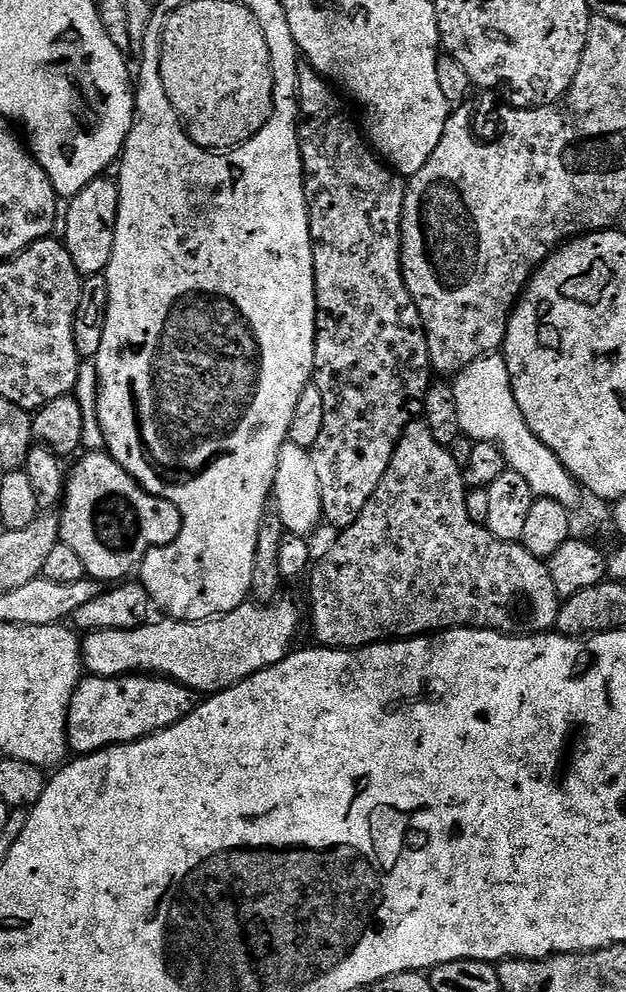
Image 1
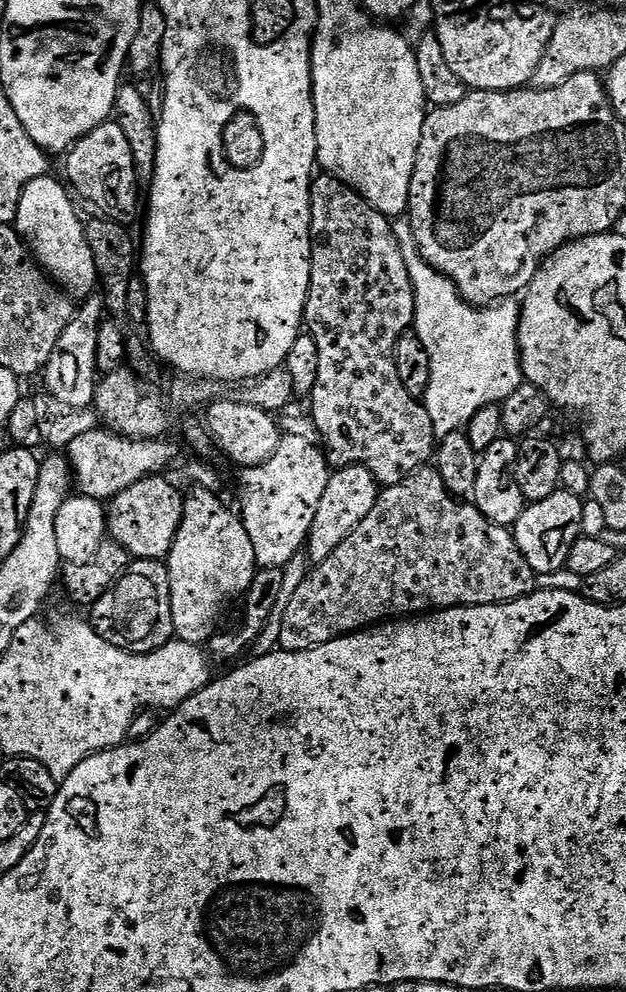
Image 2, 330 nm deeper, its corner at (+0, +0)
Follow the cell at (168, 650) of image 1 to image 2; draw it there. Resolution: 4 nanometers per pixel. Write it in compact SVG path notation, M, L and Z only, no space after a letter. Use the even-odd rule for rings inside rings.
M352 464L348 468L338 468L331 473L326 490L323 491L322 502L319 503L318 514L314 517L313 525L306 543L306 555L313 565L322 563L348 535L374 510L376 500L381 494L381 489L376 483L374 474L363 468L361 464Z

